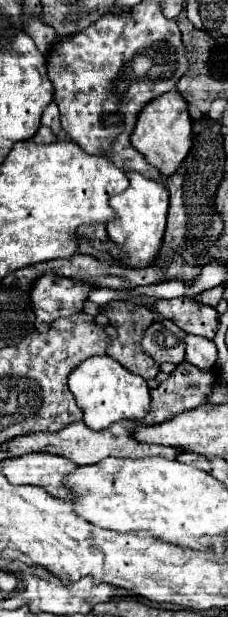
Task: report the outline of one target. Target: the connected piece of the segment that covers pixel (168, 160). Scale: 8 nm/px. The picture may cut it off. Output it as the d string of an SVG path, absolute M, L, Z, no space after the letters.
M173 91L147 103L143 111L139 111L135 131L131 133L131 145L163 175L171 175L191 149L191 117L187 113L187 101Z

